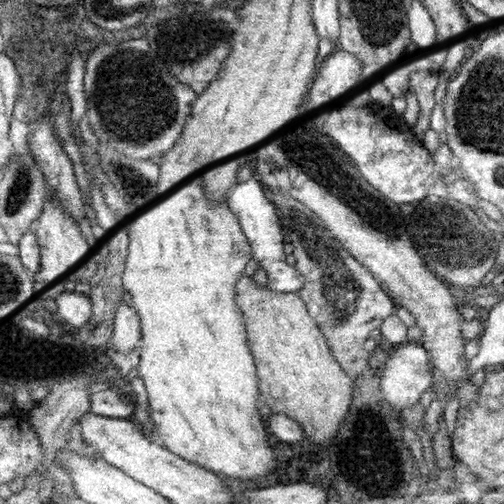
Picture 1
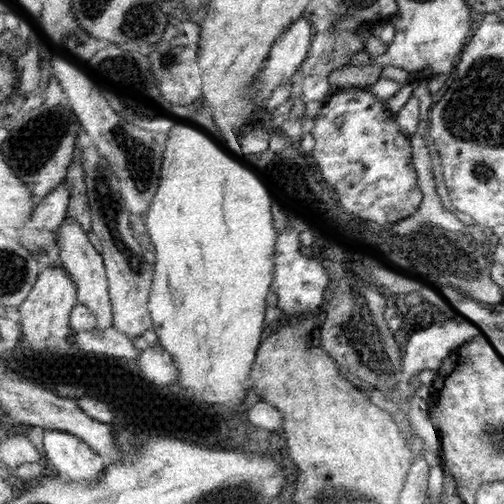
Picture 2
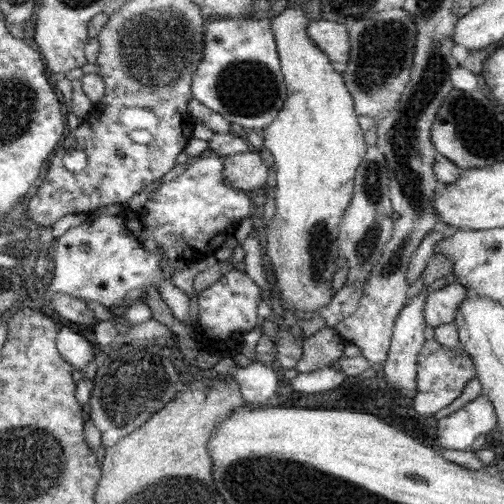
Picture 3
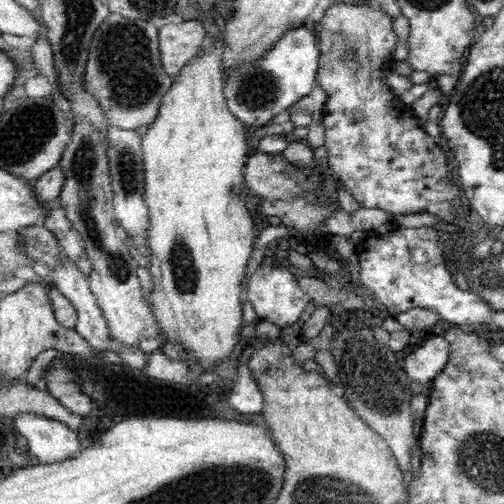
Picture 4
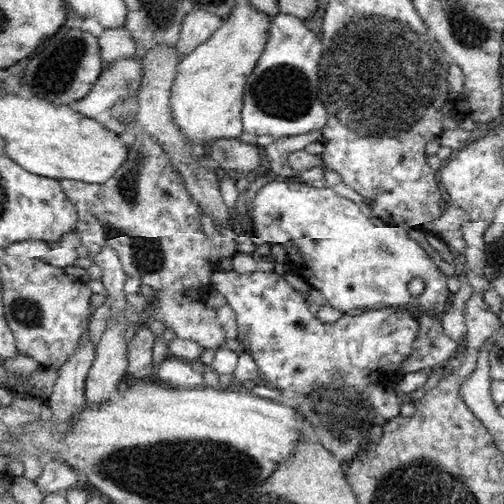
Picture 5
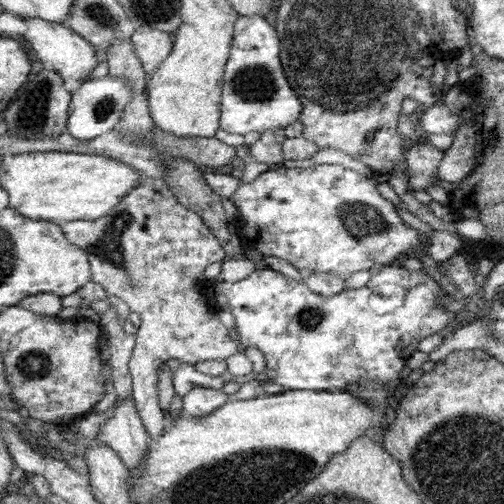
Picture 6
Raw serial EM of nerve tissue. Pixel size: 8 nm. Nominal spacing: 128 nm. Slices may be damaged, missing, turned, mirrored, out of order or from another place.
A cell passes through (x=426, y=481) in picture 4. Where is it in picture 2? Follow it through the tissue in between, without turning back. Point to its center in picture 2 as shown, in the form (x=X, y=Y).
(x=496, y=412)

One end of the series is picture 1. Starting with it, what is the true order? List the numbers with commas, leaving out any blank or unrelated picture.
1, 2, 4, 3, 5, 6

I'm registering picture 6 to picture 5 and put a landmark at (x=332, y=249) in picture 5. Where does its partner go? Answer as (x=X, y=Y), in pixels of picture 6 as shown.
(x=317, y=233)

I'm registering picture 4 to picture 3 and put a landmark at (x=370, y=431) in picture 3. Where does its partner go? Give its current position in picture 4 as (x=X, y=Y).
(x=133, y=431)

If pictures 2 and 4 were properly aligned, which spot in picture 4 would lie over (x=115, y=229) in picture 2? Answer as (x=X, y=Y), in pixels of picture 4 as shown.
(x=101, y=226)

